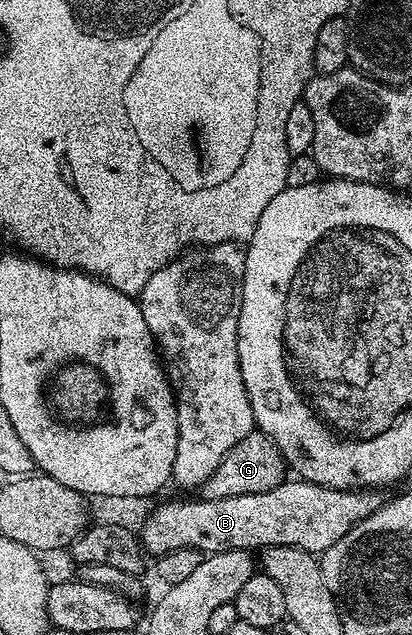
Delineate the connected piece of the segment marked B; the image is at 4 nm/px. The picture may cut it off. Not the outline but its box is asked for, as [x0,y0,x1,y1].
[140,477,383,557]

